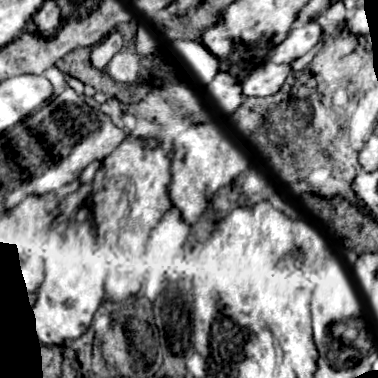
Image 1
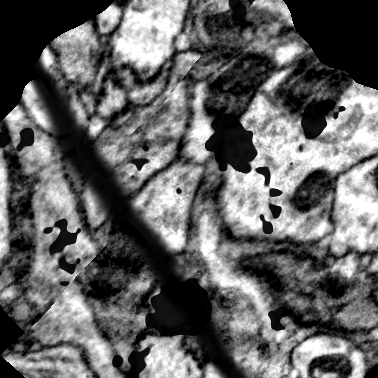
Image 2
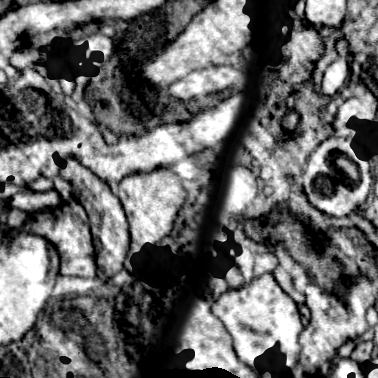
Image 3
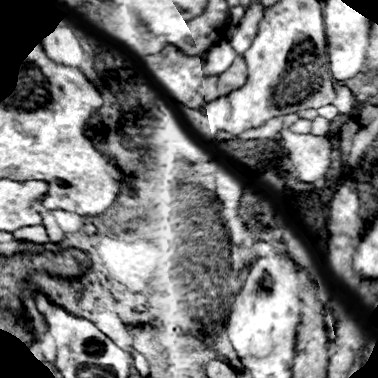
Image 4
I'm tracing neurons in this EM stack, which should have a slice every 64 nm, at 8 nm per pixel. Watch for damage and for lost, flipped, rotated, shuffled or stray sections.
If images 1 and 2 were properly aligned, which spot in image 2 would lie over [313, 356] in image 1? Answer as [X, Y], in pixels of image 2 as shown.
[372, 144]

